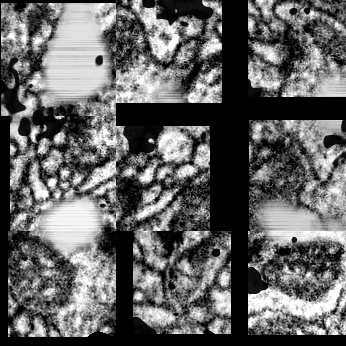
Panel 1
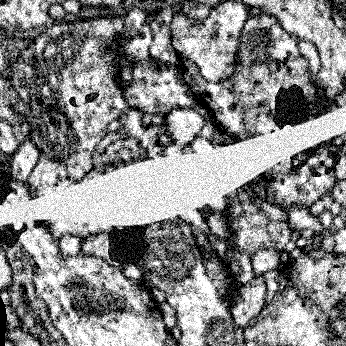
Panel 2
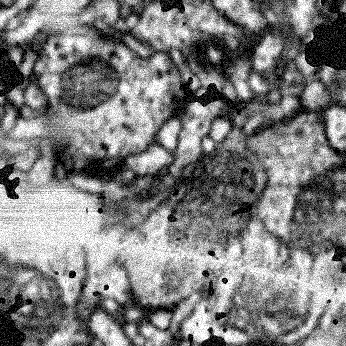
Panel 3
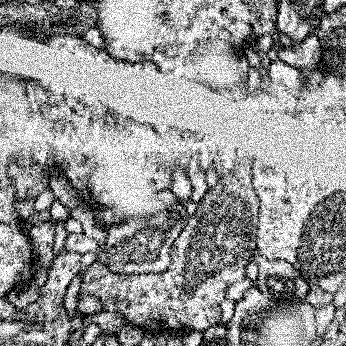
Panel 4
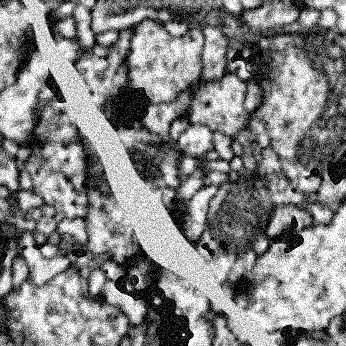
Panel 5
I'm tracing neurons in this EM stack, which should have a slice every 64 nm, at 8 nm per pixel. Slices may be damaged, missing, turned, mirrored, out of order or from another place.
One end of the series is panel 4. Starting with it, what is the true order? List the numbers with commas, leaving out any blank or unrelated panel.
4, 3, 1, 2, 5

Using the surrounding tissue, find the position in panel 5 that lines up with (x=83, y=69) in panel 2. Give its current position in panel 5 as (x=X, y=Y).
(x=299, y=78)

